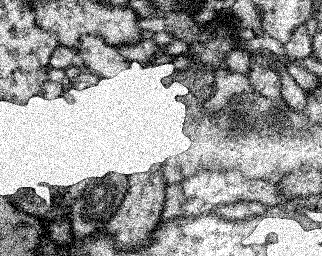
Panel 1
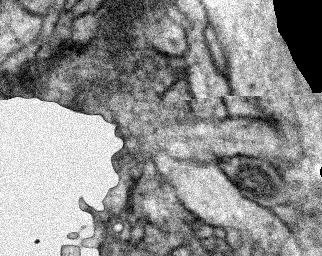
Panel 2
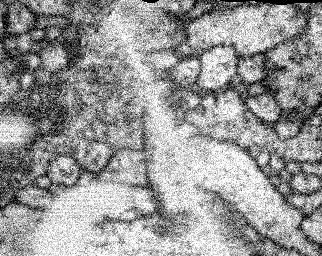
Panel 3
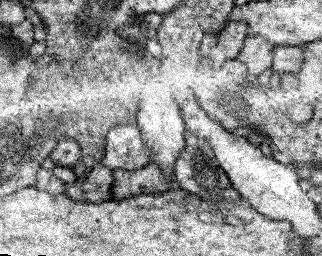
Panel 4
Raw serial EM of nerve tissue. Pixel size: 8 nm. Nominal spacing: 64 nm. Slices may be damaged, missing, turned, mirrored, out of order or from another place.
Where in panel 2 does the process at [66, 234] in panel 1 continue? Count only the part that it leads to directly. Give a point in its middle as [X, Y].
[284, 212]

